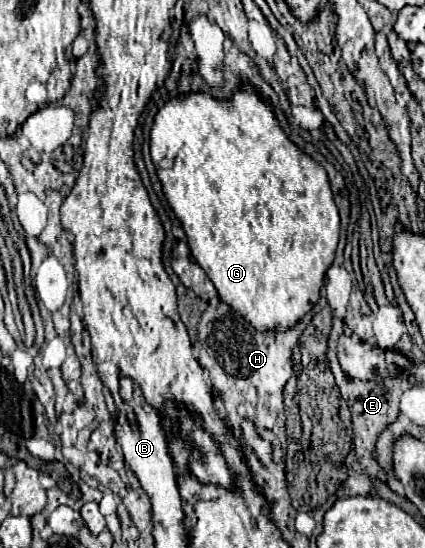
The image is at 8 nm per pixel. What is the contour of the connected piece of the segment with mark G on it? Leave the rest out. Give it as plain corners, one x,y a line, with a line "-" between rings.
242,86
234,94
234,98
226,102
216,100
208,94
188,94
188,96
180,96
166,102
154,118
154,126
150,132
150,154
156,166
158,178
162,182
166,200
172,206
176,218
182,222
182,228
188,236
188,246
192,250
192,256
208,274
208,278
214,282
220,300
226,302
234,312
238,312
246,322
250,322
258,332
278,332
278,330
286,332
294,328
294,324
298,324
298,320
306,312
310,312
312,306
318,302
326,270
330,268
336,254
336,246
338,246
340,218
332,198
326,170
286,138
278,120
274,118
272,108
254,92
252,86

